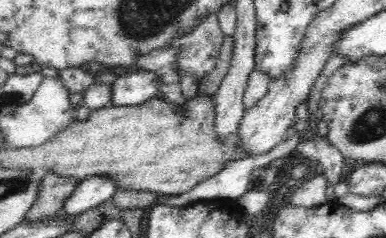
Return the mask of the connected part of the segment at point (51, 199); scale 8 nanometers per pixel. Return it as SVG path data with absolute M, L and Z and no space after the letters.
M51 172L43 174L39 184L38 198L23 216L23 222L42 222L56 218L60 212L63 198L78 184L73 178L60 178Z

